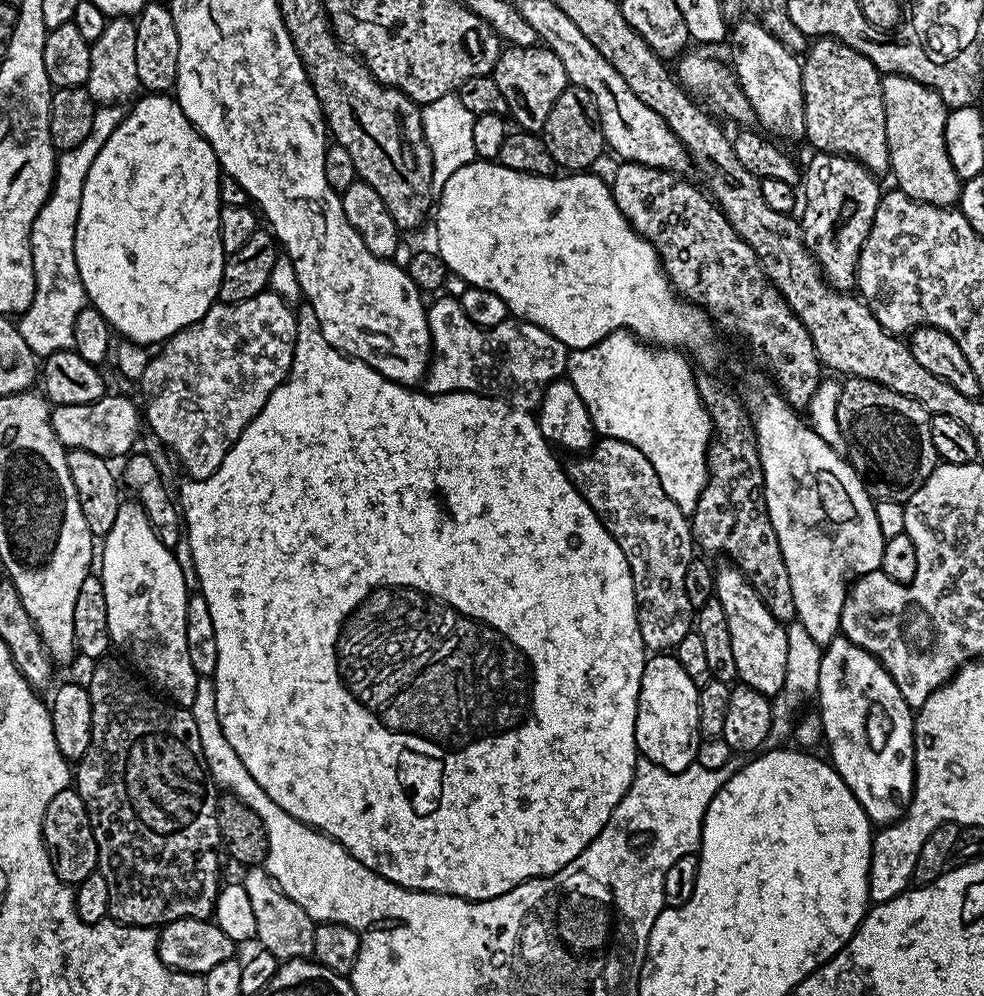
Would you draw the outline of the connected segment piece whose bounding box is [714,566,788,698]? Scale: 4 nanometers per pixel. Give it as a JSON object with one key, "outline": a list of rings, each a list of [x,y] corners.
{"outline":[[[727,566],[715,573],[716,591],[714,598],[722,602],[722,610],[726,610],[726,626],[730,630],[730,647],[734,650],[734,666],[739,683],[758,690],[766,697],[774,697],[782,690],[782,682],[786,682],[786,634],[787,627],[770,614],[766,602],[762,602],[754,586],[748,584],[748,579],[735,566]]]}

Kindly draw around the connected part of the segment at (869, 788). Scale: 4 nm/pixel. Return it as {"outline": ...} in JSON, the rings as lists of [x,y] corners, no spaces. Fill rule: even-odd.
{"outline":[[[837,634],[829,644],[823,649],[820,657],[820,669],[818,670],[818,690],[816,691],[818,701],[818,711],[820,721],[824,727],[824,740],[828,744],[827,755],[830,757],[830,763],[835,768],[837,774],[846,782],[846,786],[850,786],[850,790],[854,794],[854,798],[858,798],[858,802],[862,806],[862,810],[872,821],[873,825],[883,826],[885,824],[895,824],[896,821],[902,819],[908,803],[912,800],[912,791],[914,790],[914,782],[916,781],[916,763],[914,762],[914,723],[913,709],[908,707],[906,701],[902,698],[902,694],[898,690],[898,686],[894,686],[894,678],[890,678],[890,674],[874,659],[865,648],[860,648],[854,642],[850,642],[843,634]]]}

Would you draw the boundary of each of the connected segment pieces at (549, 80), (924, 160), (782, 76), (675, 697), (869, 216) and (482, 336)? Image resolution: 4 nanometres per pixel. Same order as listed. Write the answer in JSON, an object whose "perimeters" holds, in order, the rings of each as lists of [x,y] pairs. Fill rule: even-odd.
{"perimeters":[[[[543,46],[505,47],[490,75],[502,94],[507,115],[516,119],[515,127],[537,134],[543,133],[546,117],[550,110],[554,110],[558,94],[562,94],[562,90],[569,87],[566,66],[562,66],[558,54]]],[[[885,75],[880,81],[882,106],[886,122],[886,142],[888,143],[888,163],[890,176],[896,179],[895,187],[912,200],[923,204],[933,204],[939,208],[955,205],[960,199],[962,181],[954,170],[944,145],[944,123],[947,120],[944,99],[933,88],[926,87],[909,76]]],[[[740,18],[730,28],[730,41],[736,47],[736,64],[734,71],[736,81],[740,89],[746,94],[746,98],[752,107],[755,123],[760,123],[765,128],[765,133],[773,132],[784,140],[805,139],[804,134],[804,95],[802,94],[802,78],[800,77],[801,61],[784,45],[774,34],[765,30],[764,25],[754,18]]],[[[652,654],[645,659],[636,707],[636,751],[643,759],[654,762],[667,772],[681,772],[696,763],[696,751],[702,739],[698,722],[699,693],[700,689],[690,682],[690,674],[682,670],[675,655]]],[[[816,152],[813,160],[806,168],[806,184],[808,180],[808,205],[804,208],[802,224],[806,229],[806,240],[810,251],[820,265],[824,279],[837,292],[847,293],[856,288],[856,268],[866,238],[870,234],[870,226],[874,222],[876,207],[880,205],[882,188],[876,185],[877,177],[869,172],[864,165],[848,156],[840,156],[836,152]]],[[[447,294],[440,297],[426,308],[432,350],[423,391],[434,396],[443,392],[494,396],[523,412],[535,413],[544,391],[565,375],[570,349],[546,330],[519,318],[503,320],[493,328],[480,328],[466,318],[459,299]]]]}

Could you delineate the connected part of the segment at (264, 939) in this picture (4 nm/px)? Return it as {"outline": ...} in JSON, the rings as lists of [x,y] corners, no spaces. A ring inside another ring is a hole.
{"outline":[[[252,866],[242,877],[245,890],[250,894],[254,906],[254,918],[258,918],[258,944],[263,951],[274,954],[277,961],[302,960],[312,956],[314,950],[314,930],[316,924],[308,914],[308,909],[298,906],[283,892],[260,866]]]}

